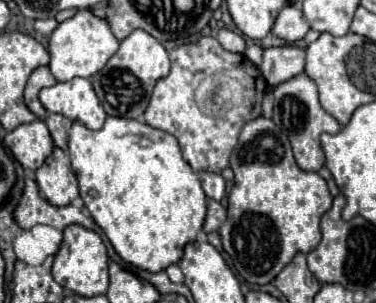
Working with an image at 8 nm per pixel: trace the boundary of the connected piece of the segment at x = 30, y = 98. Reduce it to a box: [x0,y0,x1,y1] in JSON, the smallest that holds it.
[25,67,57,119]

